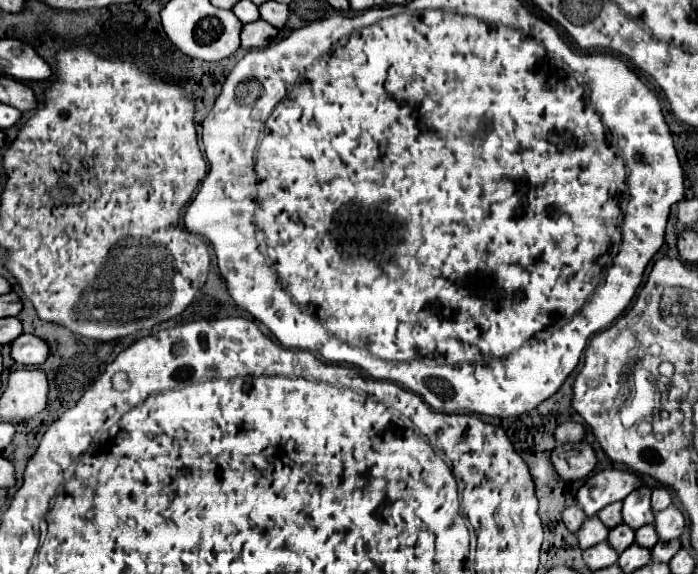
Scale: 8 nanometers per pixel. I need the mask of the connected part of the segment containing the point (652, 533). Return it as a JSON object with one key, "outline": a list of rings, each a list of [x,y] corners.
{"outline":[[[652,524],[642,526],[642,528],[636,530],[636,544],[652,548],[656,542],[658,542],[658,534],[656,534],[656,528]]]}

